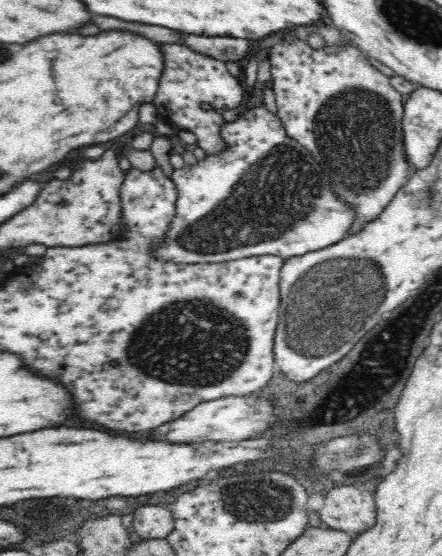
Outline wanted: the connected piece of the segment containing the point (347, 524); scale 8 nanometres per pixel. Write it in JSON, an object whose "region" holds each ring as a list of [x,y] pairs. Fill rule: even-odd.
{"region":[[[353,485],[335,486],[326,495],[324,507],[319,511],[324,527],[349,533],[363,533],[375,527],[377,510],[375,505],[375,495],[365,489],[359,490]]]}

